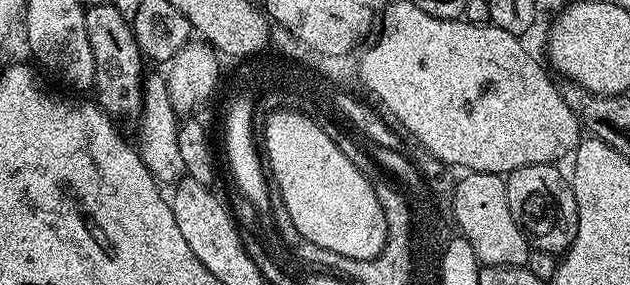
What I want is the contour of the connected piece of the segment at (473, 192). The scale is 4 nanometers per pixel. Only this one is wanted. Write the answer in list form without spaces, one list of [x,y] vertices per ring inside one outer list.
[[[499,174],[464,175],[465,179],[453,190],[451,205],[453,220],[460,237],[475,248],[478,263],[487,266],[524,266],[528,263],[531,247],[525,232],[509,207],[509,193],[505,178]]]

